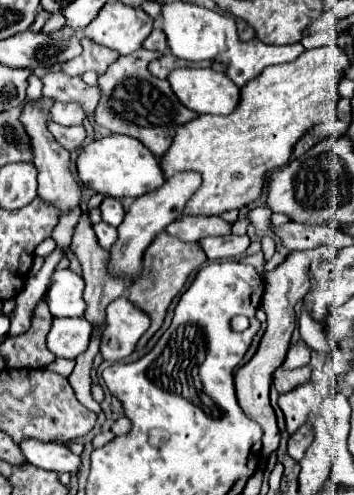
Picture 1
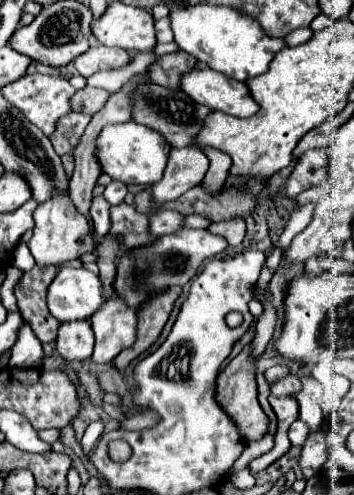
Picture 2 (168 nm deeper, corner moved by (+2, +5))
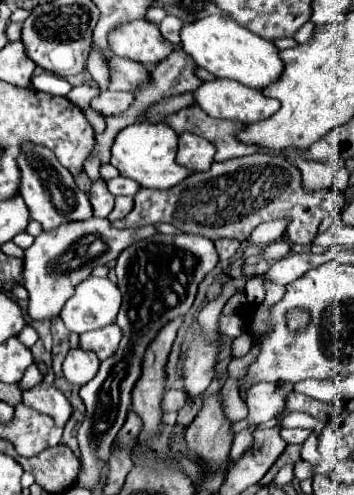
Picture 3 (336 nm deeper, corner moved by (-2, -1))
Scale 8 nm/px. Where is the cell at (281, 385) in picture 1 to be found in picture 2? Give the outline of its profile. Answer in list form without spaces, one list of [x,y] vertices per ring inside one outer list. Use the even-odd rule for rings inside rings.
[[[287,375],[279,381],[275,381],[271,385],[271,395],[277,395],[277,397],[289,397],[289,395],[297,395],[301,389],[301,381],[295,377],[295,375]]]

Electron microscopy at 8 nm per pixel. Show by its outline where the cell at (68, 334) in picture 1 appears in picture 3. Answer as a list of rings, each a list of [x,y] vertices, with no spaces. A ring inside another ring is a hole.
[[[73,349],[73,351],[69,351],[69,355],[63,361],[63,375],[69,383],[81,387],[97,375],[99,365],[101,365],[101,361],[91,351]]]

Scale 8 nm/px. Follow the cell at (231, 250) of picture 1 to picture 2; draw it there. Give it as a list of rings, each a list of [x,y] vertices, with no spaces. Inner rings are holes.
[[[179,229],[177,233],[163,235],[155,241],[155,245],[147,245],[143,249],[125,251],[119,259],[117,267],[117,279],[115,279],[115,291],[121,295],[129,307],[139,309],[139,305],[155,291],[179,285],[183,287],[189,279],[195,277],[199,271],[199,265],[215,257],[217,253],[227,249],[227,239],[221,235],[213,235],[207,229]]]

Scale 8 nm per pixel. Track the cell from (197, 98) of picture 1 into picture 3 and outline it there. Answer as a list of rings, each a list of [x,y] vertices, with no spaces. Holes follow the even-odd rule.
[[[213,79],[213,81],[205,81],[195,93],[195,103],[211,117],[217,119],[231,119],[231,121],[241,121],[241,123],[257,123],[267,119],[269,115],[279,111],[279,101],[277,99],[269,99],[265,97],[261,91],[245,87],[241,83],[229,81],[229,79]]]

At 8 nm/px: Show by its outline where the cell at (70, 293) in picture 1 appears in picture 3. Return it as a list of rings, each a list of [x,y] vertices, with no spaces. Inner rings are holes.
[[[89,277],[75,287],[75,295],[65,303],[61,319],[67,329],[81,335],[107,327],[115,321],[121,307],[121,293],[109,279]]]

